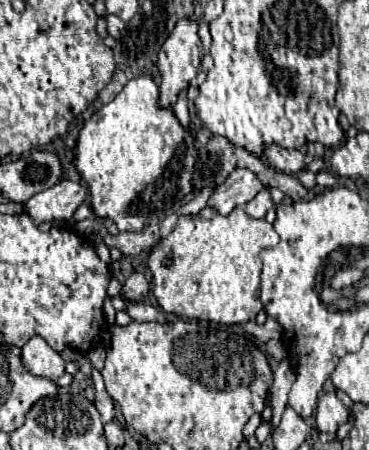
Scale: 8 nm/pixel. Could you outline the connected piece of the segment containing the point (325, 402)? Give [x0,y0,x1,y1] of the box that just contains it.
[317,388,349,432]

